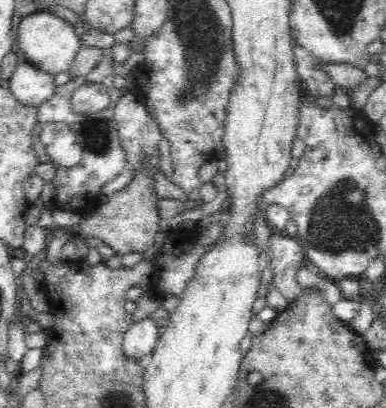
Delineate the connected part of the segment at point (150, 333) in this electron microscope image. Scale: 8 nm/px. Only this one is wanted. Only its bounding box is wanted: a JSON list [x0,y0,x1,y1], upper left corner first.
[123,316,160,362]

